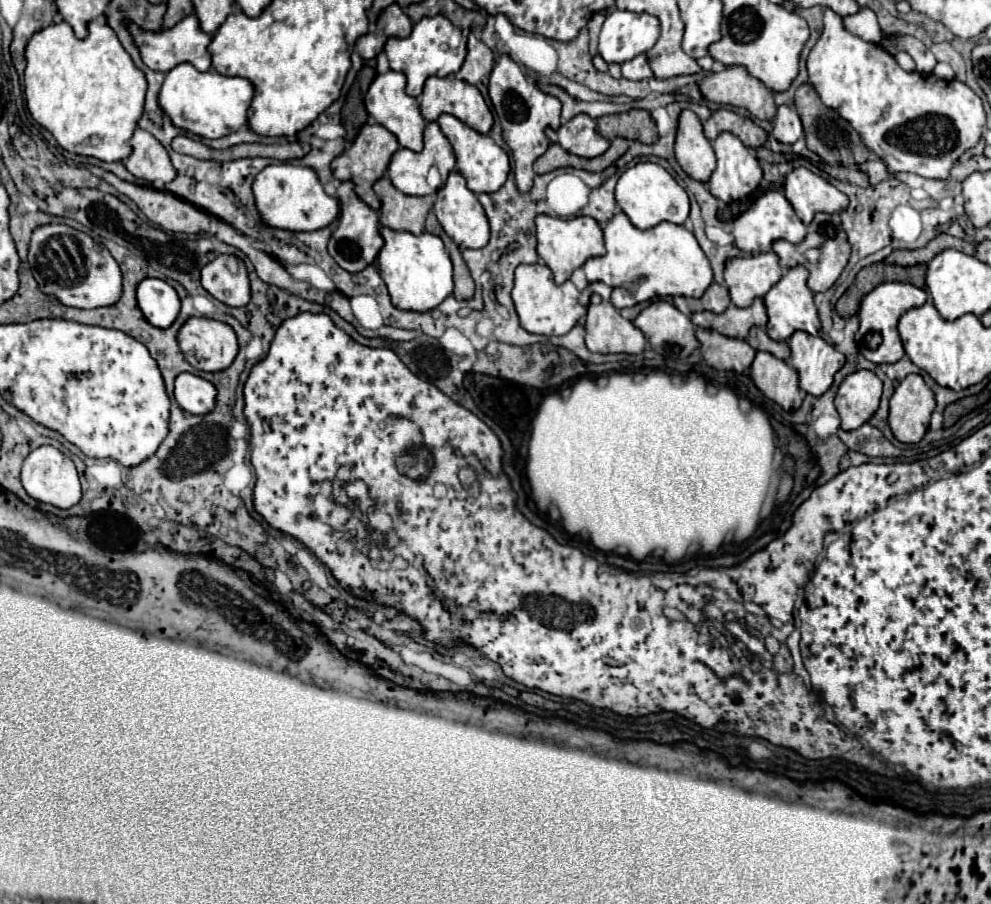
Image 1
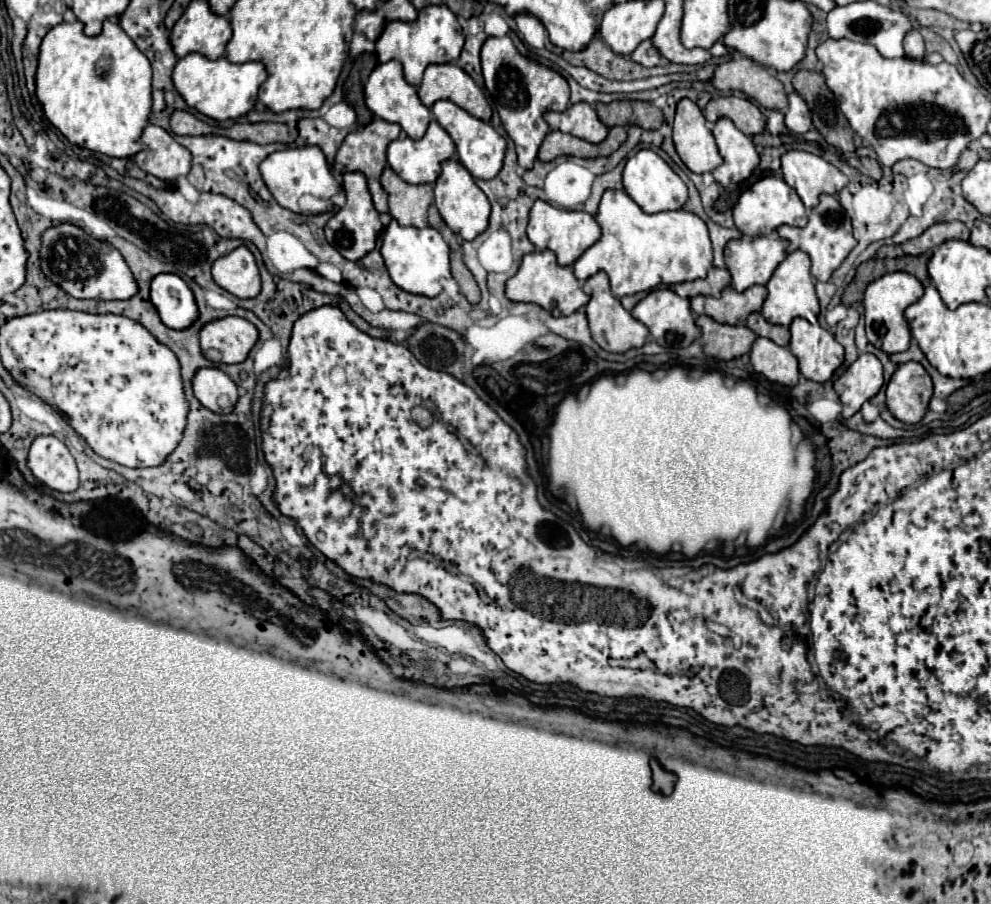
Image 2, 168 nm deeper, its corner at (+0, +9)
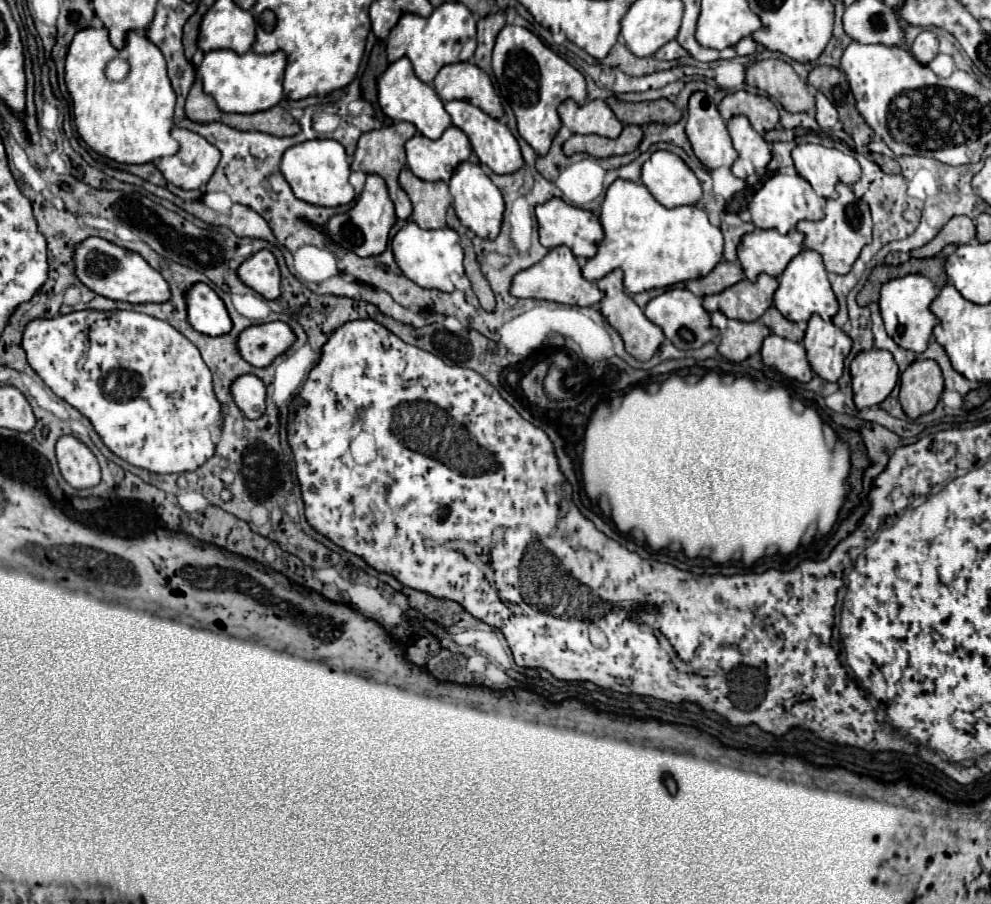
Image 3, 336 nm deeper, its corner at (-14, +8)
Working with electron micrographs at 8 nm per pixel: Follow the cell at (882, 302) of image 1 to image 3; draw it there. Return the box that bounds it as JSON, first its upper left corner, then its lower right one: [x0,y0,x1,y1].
[881,275,937,353]

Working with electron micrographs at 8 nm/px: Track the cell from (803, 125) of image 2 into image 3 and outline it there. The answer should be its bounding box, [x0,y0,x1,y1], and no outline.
[815,93,839,131]

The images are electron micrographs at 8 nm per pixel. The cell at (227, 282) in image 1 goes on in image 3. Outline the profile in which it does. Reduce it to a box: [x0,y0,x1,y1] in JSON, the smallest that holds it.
[237,249,281,299]

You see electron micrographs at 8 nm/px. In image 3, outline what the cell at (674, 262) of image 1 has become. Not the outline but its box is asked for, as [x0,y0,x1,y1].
[581,181,723,295]

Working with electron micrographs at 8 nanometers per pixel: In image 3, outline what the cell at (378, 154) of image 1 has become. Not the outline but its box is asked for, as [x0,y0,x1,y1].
[351,123,417,219]

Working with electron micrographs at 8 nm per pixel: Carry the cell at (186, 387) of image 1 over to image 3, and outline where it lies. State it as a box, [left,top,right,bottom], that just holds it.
[229,375,265,419]

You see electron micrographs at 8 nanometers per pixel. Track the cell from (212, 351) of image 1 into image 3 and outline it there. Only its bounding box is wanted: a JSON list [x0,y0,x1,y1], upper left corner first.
[237,321,295,367]

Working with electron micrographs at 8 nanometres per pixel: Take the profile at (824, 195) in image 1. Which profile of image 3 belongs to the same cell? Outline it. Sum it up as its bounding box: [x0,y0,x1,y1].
[793,145,861,199]

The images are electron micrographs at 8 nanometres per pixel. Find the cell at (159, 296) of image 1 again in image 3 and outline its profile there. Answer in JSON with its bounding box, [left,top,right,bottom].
[187,283,231,335]

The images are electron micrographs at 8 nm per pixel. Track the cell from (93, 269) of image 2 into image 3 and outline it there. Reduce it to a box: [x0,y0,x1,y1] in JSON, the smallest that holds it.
[73,237,169,303]

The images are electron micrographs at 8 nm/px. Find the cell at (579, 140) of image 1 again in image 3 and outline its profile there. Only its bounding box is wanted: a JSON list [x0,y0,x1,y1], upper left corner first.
[558,99,623,139]

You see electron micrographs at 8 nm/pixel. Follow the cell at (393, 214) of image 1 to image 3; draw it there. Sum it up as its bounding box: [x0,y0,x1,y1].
[399,167,453,229]

